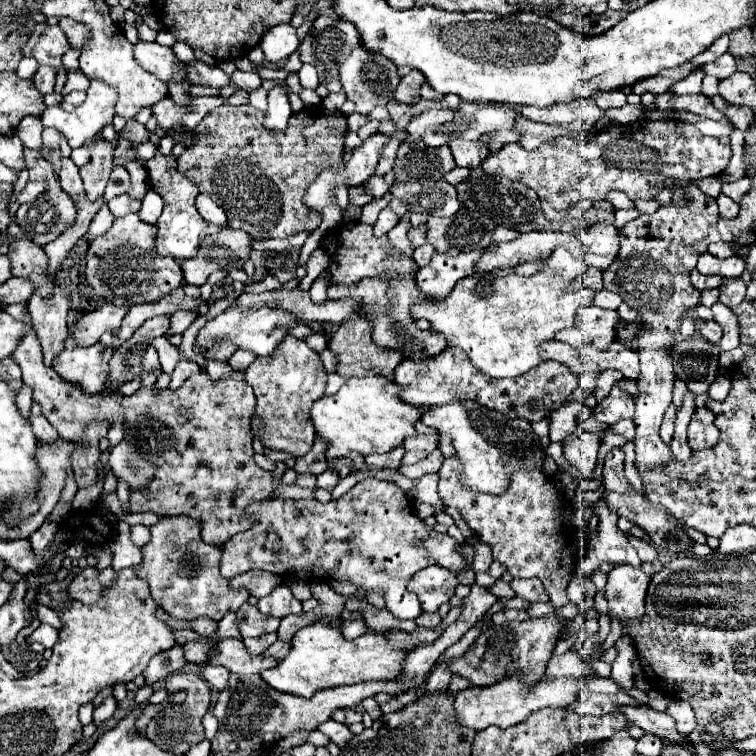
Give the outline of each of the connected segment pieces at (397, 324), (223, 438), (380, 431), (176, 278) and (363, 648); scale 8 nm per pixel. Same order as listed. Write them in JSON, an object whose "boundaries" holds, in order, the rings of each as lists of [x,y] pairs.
{"boundaries":[[[[384,276],[378,280],[362,280],[352,286],[338,286],[332,284],[328,288],[328,298],[354,298],[362,304],[362,312],[374,322],[374,342],[382,348],[398,348],[404,352],[406,358],[412,360],[428,360],[440,354],[446,348],[446,338],[440,332],[422,332],[416,328],[414,318],[410,316],[410,306],[420,296],[418,286],[414,280],[386,280]]],[[[30,316],[20,318],[24,324],[30,326],[30,330],[22,336],[18,342],[18,348],[14,350],[12,358],[22,370],[22,380],[26,386],[32,388],[32,398],[42,406],[42,414],[46,420],[58,430],[58,434],[66,440],[84,440],[84,428],[94,422],[102,420],[108,426],[114,426],[116,422],[124,428],[124,440],[132,442],[144,460],[156,466],[156,474],[150,480],[146,488],[130,490],[130,502],[128,512],[154,512],[156,516],[174,516],[174,514],[186,514],[190,518],[196,518],[202,522],[202,538],[204,542],[222,546],[226,540],[230,540],[234,534],[244,532],[250,526],[250,520],[244,516],[246,506],[252,502],[260,502],[264,498],[270,498],[272,490],[280,486],[280,480],[272,478],[270,472],[262,470],[254,462],[254,450],[252,450],[252,432],[250,432],[250,418],[254,414],[256,398],[252,388],[244,380],[244,372],[234,372],[230,378],[222,382],[212,382],[206,372],[194,374],[190,380],[184,382],[178,390],[154,390],[152,386],[142,386],[132,396],[124,396],[118,392],[110,394],[86,394],[80,386],[66,382],[58,376],[54,368],[44,366],[40,342],[36,338],[36,332],[32,330]]],[[[382,376],[350,378],[334,396],[324,396],[314,402],[310,418],[320,438],[330,442],[326,458],[344,458],[350,452],[384,454],[400,446],[408,436],[416,436],[414,424],[428,408],[414,408],[400,398],[402,388]]],[[[138,214],[116,218],[108,232],[90,242],[86,254],[86,280],[94,294],[116,306],[134,306],[156,302],[180,286],[180,264],[170,256],[158,256],[154,240],[156,226],[142,222]]],[[[322,618],[320,622],[302,628],[294,636],[286,660],[280,660],[276,668],[262,672],[262,678],[278,692],[288,692],[304,698],[310,698],[318,690],[334,688],[342,684],[358,684],[368,680],[384,680],[384,682],[398,680],[402,676],[402,664],[408,652],[414,650],[416,646],[438,640],[444,628],[446,628],[444,622],[438,624],[436,628],[416,628],[414,632],[404,632],[394,628],[384,634],[368,628],[362,636],[354,640],[346,640],[342,636],[340,626],[334,628],[330,626],[330,622],[326,622],[326,618]]]]}

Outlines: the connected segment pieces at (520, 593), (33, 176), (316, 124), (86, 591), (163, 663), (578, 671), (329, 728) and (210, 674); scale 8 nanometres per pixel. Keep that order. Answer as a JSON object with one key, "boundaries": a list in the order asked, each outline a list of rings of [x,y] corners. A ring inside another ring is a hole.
{"boundaries":[[[[528,578],[528,580],[512,580],[512,590],[516,592],[518,598],[528,600],[528,602],[546,602],[548,594],[538,578]]],[[[24,150],[24,158],[26,158],[26,168],[30,172],[30,180],[58,180],[58,176],[54,174],[54,168],[40,156],[36,156],[34,150]]],[[[250,104],[216,108],[196,126],[196,141],[178,158],[178,170],[194,180],[200,192],[208,192],[212,200],[224,208],[230,228],[240,228],[256,240],[288,238],[304,230],[312,232],[320,226],[322,216],[308,208],[302,196],[322,170],[342,168],[344,136],[348,130],[346,116],[340,110],[336,110],[336,116],[332,116],[322,104],[320,114],[316,108],[304,108],[290,116],[288,128],[284,132],[266,130],[262,126],[262,118],[262,112]]],[[[86,566],[68,586],[68,596],[72,600],[80,600],[84,604],[98,602],[102,596],[102,584],[98,582],[98,570]]],[[[176,644],[174,648],[160,652],[158,656],[154,656],[148,664],[148,668],[144,670],[144,680],[146,684],[156,684],[160,680],[164,680],[170,672],[178,672],[186,666],[184,660],[184,650],[180,644]]],[[[570,648],[562,656],[552,656],[546,668],[546,676],[550,678],[586,678],[592,672],[590,662],[586,662],[576,648]]],[[[328,720],[328,722],[320,724],[318,730],[324,732],[324,734],[330,738],[330,742],[338,744],[340,748],[344,748],[344,746],[352,740],[352,736],[354,736],[354,734],[348,730],[346,724],[340,724],[340,722],[334,722],[334,720]]],[[[206,664],[202,668],[202,676],[214,686],[214,688],[226,688],[228,684],[228,670],[224,666],[214,666],[214,664]]]]}

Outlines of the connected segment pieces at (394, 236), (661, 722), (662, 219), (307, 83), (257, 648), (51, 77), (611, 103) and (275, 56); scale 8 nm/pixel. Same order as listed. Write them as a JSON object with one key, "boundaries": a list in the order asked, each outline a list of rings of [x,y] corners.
{"boundaries":[[[[404,216],[400,218],[400,222],[396,224],[396,228],[388,234],[388,240],[392,242],[392,246],[396,246],[398,250],[406,252],[408,256],[412,256],[412,248],[410,248],[410,242],[408,242],[408,230],[410,230],[410,218]]],[[[620,706],[620,712],[634,722],[636,726],[640,726],[644,732],[656,734],[668,742],[682,742],[682,734],[678,734],[674,718],[668,714],[660,714],[654,708],[640,708],[640,706]]],[[[694,184],[686,186],[688,198],[690,198],[690,206],[688,208],[674,208],[672,204],[660,206],[658,212],[654,214],[646,214],[634,222],[628,222],[622,230],[620,230],[620,256],[618,260],[604,272],[604,288],[612,290],[616,294],[622,296],[624,302],[628,302],[628,306],[636,308],[640,312],[640,318],[646,320],[646,324],[650,324],[652,328],[648,328],[646,332],[642,332],[642,336],[638,338],[636,350],[640,354],[640,364],[642,364],[642,372],[638,376],[638,394],[636,394],[636,414],[634,414],[634,424],[636,424],[636,468],[642,472],[648,472],[648,468],[660,468],[666,460],[672,458],[670,446],[662,442],[658,430],[662,424],[662,416],[666,412],[666,408],[672,404],[672,386],[674,386],[674,356],[670,356],[670,340],[674,340],[674,334],[678,330],[680,320],[684,318],[684,314],[692,308],[696,308],[700,304],[700,292],[690,284],[690,272],[696,266],[696,260],[702,252],[708,250],[708,246],[712,242],[720,240],[716,222],[718,222],[718,206],[716,200],[712,200],[710,196],[706,196],[704,192],[700,192]]],[[[304,64],[304,66],[300,68],[298,76],[300,76],[300,84],[302,84],[304,88],[312,88],[312,90],[314,90],[314,88],[318,86],[318,74],[316,74],[316,70],[314,70],[312,66]]],[[[262,634],[258,638],[244,638],[244,646],[250,654],[262,654],[268,646],[272,646],[276,642],[276,634]]],[[[40,66],[40,70],[34,76],[34,86],[42,94],[54,92],[54,86],[56,86],[56,70],[54,68],[48,68],[48,66]]],[[[622,90],[618,92],[606,92],[606,96],[598,96],[596,104],[602,108],[602,110],[610,110],[610,108],[620,108],[626,104],[626,94]]],[[[276,24],[270,30],[262,34],[260,48],[270,62],[278,62],[284,56],[290,56],[300,46],[300,40],[296,36],[296,28],[290,24]]]]}

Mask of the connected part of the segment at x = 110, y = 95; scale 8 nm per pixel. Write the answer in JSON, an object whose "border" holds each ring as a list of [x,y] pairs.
{"border":[[[92,80],[90,88],[88,88],[88,94],[86,94],[86,100],[84,100],[82,106],[74,108],[72,112],[64,112],[60,106],[46,108],[46,112],[42,114],[42,124],[50,126],[50,128],[56,128],[58,132],[62,132],[66,136],[70,148],[80,148],[80,146],[86,146],[88,142],[92,142],[98,136],[98,132],[106,124],[112,122],[116,100],[118,100],[118,92],[112,86],[104,84],[102,80]]]}

